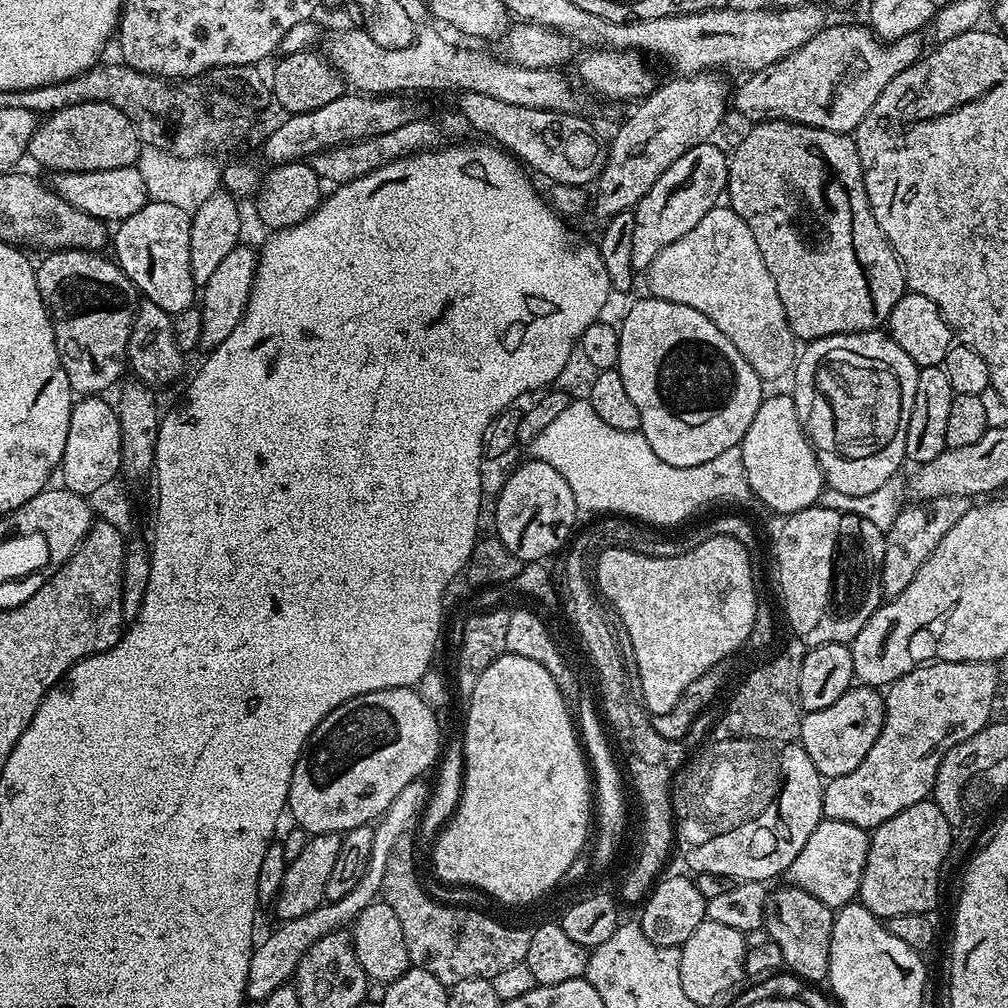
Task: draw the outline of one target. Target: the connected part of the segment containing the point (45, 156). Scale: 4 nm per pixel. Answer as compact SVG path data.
M106 102L68 104L62 110L45 115L30 138L27 155L44 168L58 172L93 172L130 168L140 157L142 141L130 118Z

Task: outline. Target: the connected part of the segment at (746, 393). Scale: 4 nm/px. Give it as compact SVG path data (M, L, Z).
M647 299L638 301L618 324L622 383L634 406L638 406L640 431L650 442L650 450L670 466L702 466L702 462L710 462L710 458L718 458L718 454L744 441L746 430L750 430L750 422L754 422L754 414L758 414L758 406L764 401L765 385L750 362L734 350L734 342L706 314L698 314L698 310L678 302Z

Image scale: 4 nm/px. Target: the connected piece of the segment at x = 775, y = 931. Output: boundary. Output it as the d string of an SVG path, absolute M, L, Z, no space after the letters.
M791 886L783 887L776 888L773 892L771 889L767 893L764 902L763 931L768 931L765 932L767 939L773 940L778 946L778 950L782 950L784 968L791 975L805 982L827 981L830 970L830 934L832 933L833 909L827 908L818 898L814 898L814 894L806 894L806 890Z

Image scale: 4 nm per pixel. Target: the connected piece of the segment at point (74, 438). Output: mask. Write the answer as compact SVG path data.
M84 394L73 403L70 414L70 430L66 434L66 450L64 457L60 459L59 475L64 475L63 487L80 496L88 498L92 491L98 490L98 486L117 479L120 472L120 451L122 450L122 438L120 437L120 423L116 417L115 407L104 401L100 394Z

